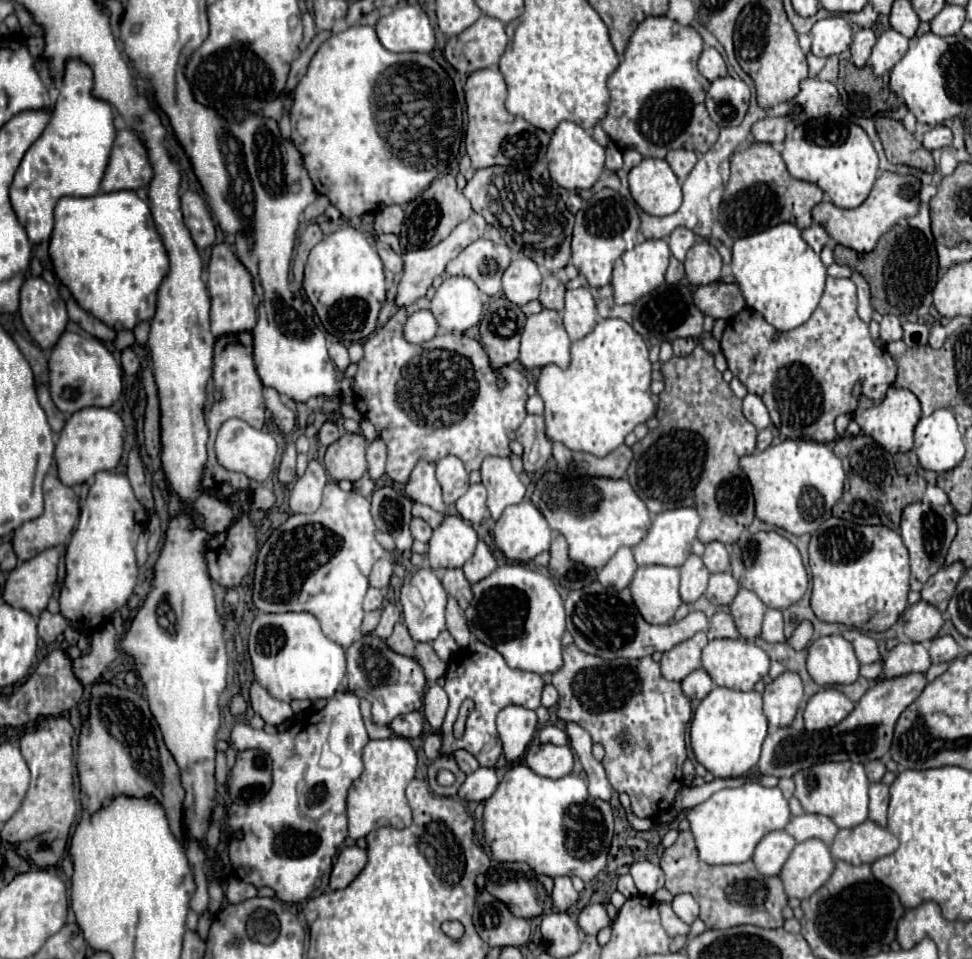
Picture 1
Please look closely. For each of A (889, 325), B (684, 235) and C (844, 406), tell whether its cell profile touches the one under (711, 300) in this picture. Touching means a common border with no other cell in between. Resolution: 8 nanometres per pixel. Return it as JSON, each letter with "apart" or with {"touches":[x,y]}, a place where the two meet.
{"A":"apart","B":"apart","C":{"touches":[736,314]}}

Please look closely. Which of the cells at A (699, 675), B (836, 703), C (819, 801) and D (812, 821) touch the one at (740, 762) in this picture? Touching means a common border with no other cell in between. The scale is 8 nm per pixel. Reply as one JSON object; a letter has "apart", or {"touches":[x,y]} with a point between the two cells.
{"A":{"touches":[707,693]},"B":"apart","C":"apart","D":"apart"}

